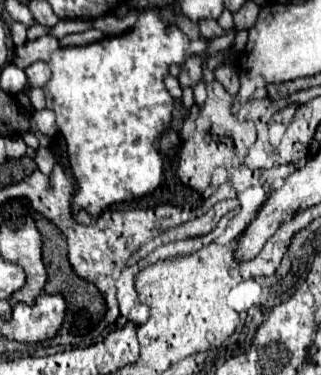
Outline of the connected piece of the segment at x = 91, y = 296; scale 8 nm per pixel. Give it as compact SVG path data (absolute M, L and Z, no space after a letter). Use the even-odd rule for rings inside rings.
M38 216L36 220L36 226L42 234L42 242L44 242L44 264L48 266L48 282L46 282L46 292L48 294L62 294L66 304L68 304L68 312L66 312L66 318L64 318L64 326L68 328L68 332L72 336L84 336L88 334L92 328L98 326L98 322L104 318L106 314L106 300L104 296L100 294L100 290L88 282L88 280L82 280L70 266L68 262L68 246L66 246L66 238L64 234L46 218Z

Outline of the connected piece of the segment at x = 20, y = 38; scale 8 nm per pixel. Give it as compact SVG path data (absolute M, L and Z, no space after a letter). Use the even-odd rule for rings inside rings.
M14 22L10 26L10 34L12 34L12 40L16 46L24 46L26 44L26 26L20 24L20 22Z

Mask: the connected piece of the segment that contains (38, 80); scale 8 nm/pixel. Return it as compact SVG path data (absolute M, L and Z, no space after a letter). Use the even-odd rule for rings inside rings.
M34 62L26 68L26 76L30 86L44 86L50 80L50 68L46 62Z

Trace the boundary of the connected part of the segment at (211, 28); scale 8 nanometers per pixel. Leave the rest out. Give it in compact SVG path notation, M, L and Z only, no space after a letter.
M202 20L200 22L200 32L206 40L212 40L212 38L220 38L226 34L226 30L222 30L222 26L216 22L216 20Z

